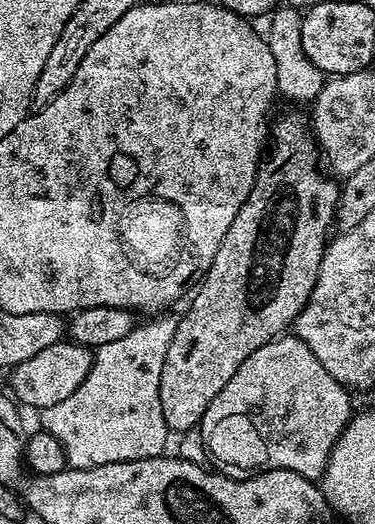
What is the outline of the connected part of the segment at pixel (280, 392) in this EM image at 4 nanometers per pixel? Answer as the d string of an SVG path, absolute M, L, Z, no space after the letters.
M279 336L268 344L256 348L256 352L252 352L252 356L248 356L248 360L244 360L244 364L240 364L240 368L236 368L236 376L232 376L232 380L228 380L228 384L224 384L220 396L216 396L216 400L212 400L212 404L208 404L200 423L203 444L206 446L209 457L213 460L215 458L222 465L219 467L222 468L235 466L238 469L235 471L238 472L287 470L288 472L296 472L300 476L311 480L321 479L324 468L328 464L328 456L332 452L336 440L342 435L344 428L351 420L350 394L351 391L343 386L341 382L337 382L328 372L328 368L324 368L324 364L320 364L320 360L316 360L316 356L312 356L312 348L308 348L308 344L304 344L304 340L300 340L297 336Z

